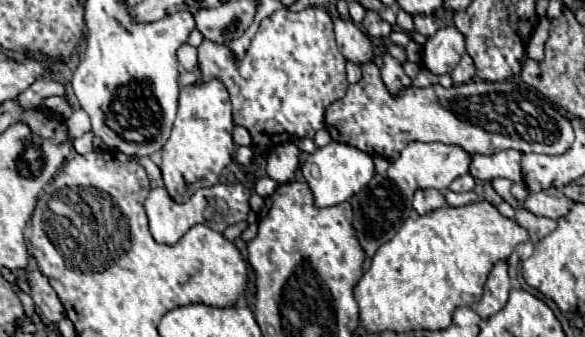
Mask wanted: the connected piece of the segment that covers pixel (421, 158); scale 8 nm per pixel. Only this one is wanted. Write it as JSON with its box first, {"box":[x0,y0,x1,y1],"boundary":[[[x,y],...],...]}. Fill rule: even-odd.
{"box":[349,142,469,270],"boundary":[[[411,142],[397,160],[391,162],[385,174],[375,174],[373,180],[355,196],[351,196],[349,204],[353,206],[353,228],[357,232],[357,240],[365,252],[363,270],[369,270],[369,262],[381,244],[389,242],[393,234],[401,228],[401,222],[411,214],[411,200],[417,188],[435,188],[447,190],[449,184],[469,172],[469,154],[459,146],[447,146],[441,142]]]}

